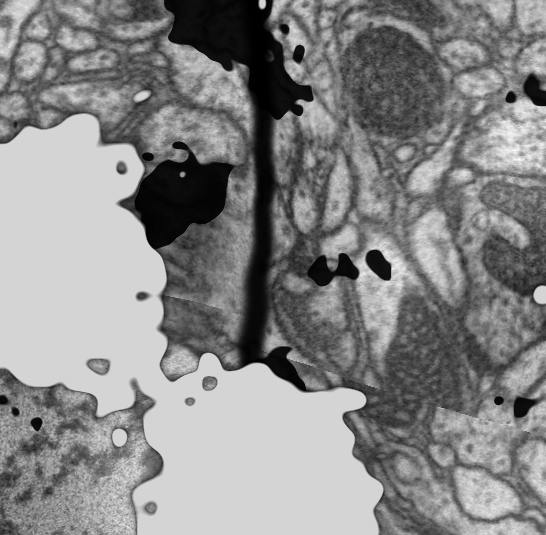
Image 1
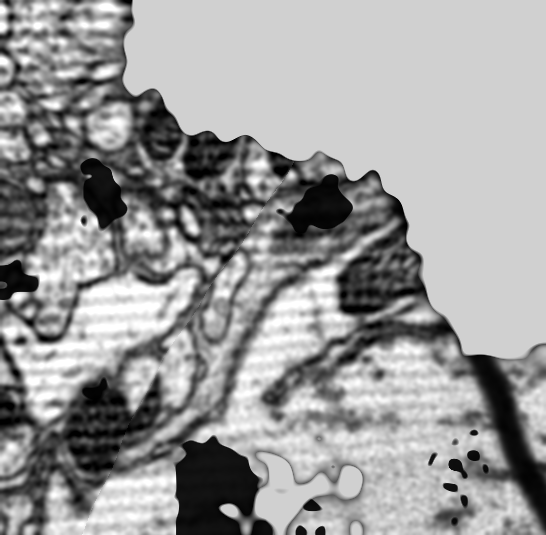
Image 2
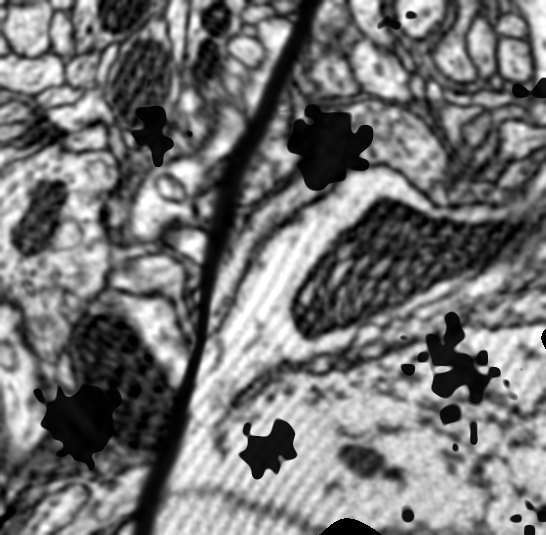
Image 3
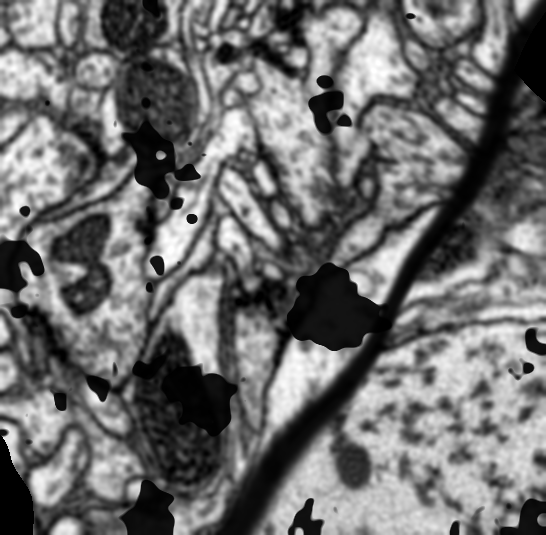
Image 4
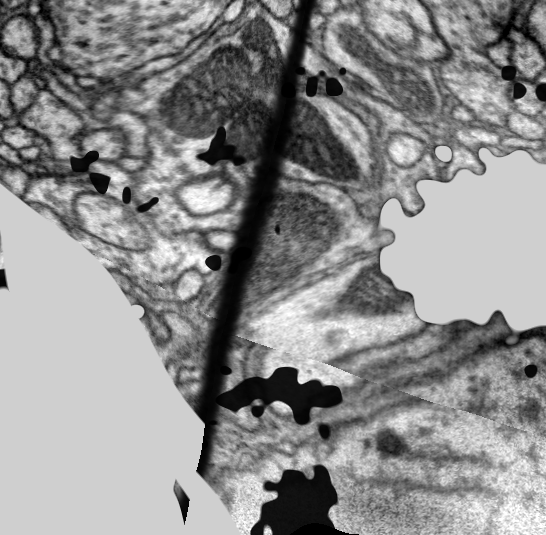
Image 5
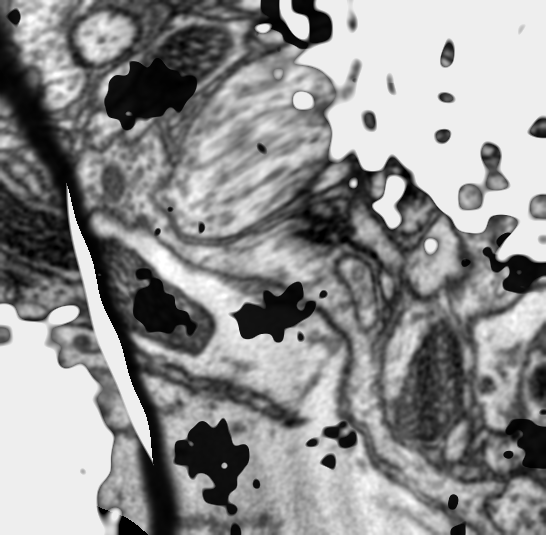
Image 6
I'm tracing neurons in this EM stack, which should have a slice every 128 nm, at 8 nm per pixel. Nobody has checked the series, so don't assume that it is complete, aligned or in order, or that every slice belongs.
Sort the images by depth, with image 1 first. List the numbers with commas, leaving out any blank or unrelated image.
1, 4, 3, 6, 2, 5

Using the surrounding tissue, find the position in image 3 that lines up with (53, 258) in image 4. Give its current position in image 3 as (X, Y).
(4, 199)

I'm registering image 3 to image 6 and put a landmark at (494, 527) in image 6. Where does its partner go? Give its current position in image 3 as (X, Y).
(66, 530)

